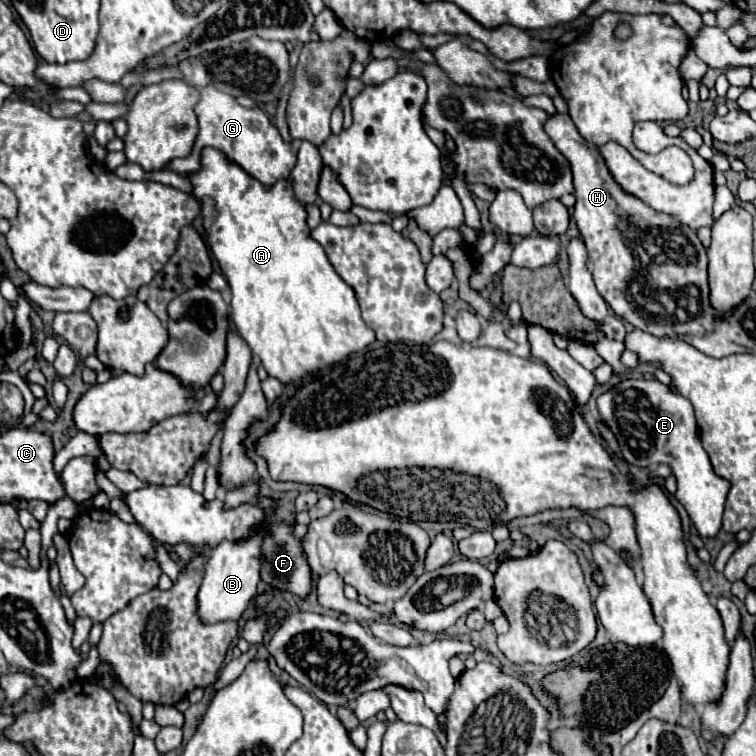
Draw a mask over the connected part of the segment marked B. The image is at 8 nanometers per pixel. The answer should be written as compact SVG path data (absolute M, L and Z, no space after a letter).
M258 532L254 536L250 536L250 540L242 540L242 544L220 544L218 548L214 548L214 552L210 552L206 566L204 566L204 580L200 584L196 602L198 602L198 618L202 624L218 624L218 622L228 622L228 620L238 620L242 616L242 612L248 608L250 600L256 596L256 586L260 582L260 572L258 572L258 564L260 564L260 548L258 544L262 542L264 532Z

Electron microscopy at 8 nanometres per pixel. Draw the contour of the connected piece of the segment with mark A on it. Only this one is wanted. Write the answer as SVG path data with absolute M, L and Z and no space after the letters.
M202 148L200 166L202 168L190 172L186 180L192 186L192 198L200 202L202 208L206 242L232 290L232 320L266 372L286 384L340 363L352 352L372 344L374 330L364 324L354 290L336 274L324 248L310 238L306 204L296 200L290 180L278 180L272 186L264 186L228 160L224 152L214 148Z

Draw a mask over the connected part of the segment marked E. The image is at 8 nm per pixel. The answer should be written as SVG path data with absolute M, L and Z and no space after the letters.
M626 380L598 396L598 410L614 432L622 458L640 468L668 464L676 478L676 500L686 508L690 522L702 538L714 538L722 526L724 498L730 482L716 476L706 450L700 444L694 408L684 396L672 394L658 380Z

